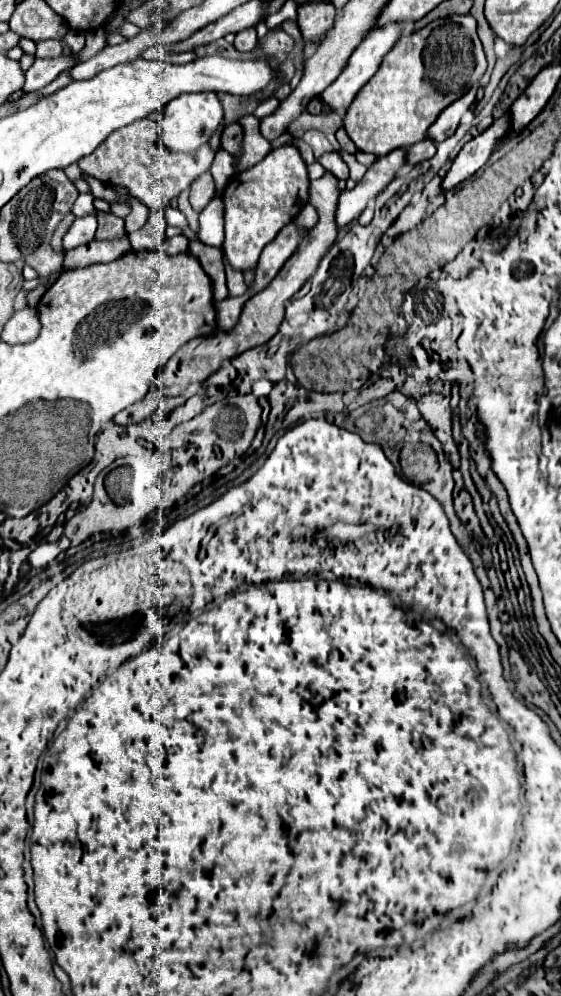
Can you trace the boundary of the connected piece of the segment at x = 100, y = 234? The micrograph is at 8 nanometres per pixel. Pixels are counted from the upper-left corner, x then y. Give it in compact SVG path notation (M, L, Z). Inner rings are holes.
M100 213L98 215L98 231L96 231L96 239L120 239L124 237L124 221L112 213Z

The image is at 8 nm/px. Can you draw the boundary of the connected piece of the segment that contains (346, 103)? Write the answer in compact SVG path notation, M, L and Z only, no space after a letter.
M390 23L390 25L382 27L382 29L370 31L370 33L362 39L362 43L354 49L354 53L350 55L346 67L344 67L342 73L336 77L336 81L330 83L330 85L324 89L324 93L320 93L320 99L322 99L324 107L328 107L328 109L332 109L332 111L336 111L336 113L344 113L344 111L350 107L350 103L352 103L352 99L356 97L356 93L360 91L360 87L364 87L364 83L378 71L384 55L394 47L394 43L396 43L396 39L402 35L402 31L404 31L404 29L402 29L400 23Z

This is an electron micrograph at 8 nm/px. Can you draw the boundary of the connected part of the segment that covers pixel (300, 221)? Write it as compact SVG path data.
M306 203L306 205L302 207L302 211L298 213L298 217L296 217L296 225L302 229L302 233L304 233L304 237L306 237L308 231L310 231L316 223L318 223L318 211L314 209L312 203Z

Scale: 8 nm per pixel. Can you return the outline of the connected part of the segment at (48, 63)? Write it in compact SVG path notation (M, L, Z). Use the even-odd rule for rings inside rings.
M60 55L54 59L34 59L32 67L26 71L26 83L24 93L32 93L44 85L48 85L52 79L56 79L62 71L68 71L72 65L76 65L76 55Z

